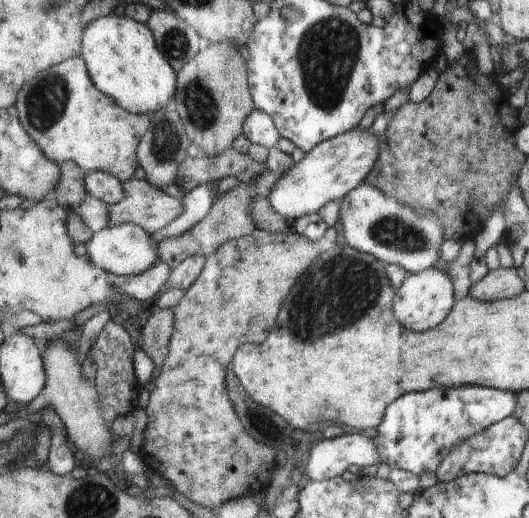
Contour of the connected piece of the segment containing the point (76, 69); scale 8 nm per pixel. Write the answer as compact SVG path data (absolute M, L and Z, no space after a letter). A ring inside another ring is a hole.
M73 57L43 71L30 82L23 83L22 90L18 92L17 103L18 117L29 138L41 149L41 152L55 164L73 161L79 165L86 174L93 171L103 171L117 177L122 183L134 178L138 168L137 145L147 133L150 115L131 114L115 105L113 99L103 95L90 79L89 69L80 57Z

